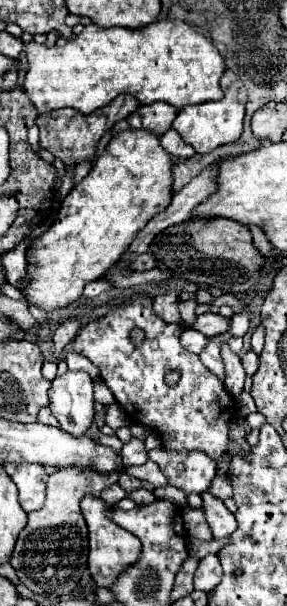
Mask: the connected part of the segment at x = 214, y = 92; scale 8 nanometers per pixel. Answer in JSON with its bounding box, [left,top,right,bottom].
[24,20,226,114]

